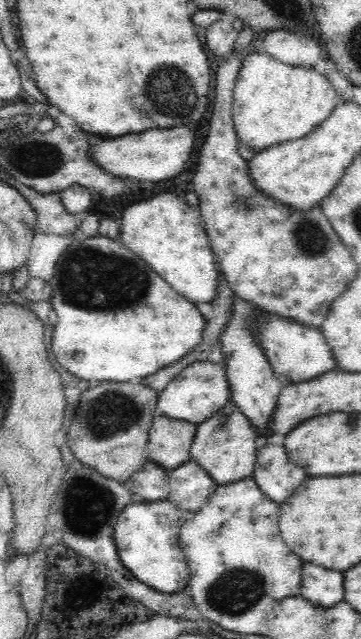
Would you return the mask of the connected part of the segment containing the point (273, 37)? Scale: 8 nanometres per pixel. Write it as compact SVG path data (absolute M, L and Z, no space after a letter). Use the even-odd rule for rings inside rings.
M278 30L266 34L263 50L284 65L314 69L323 57L320 46L306 36L292 34L288 30Z

